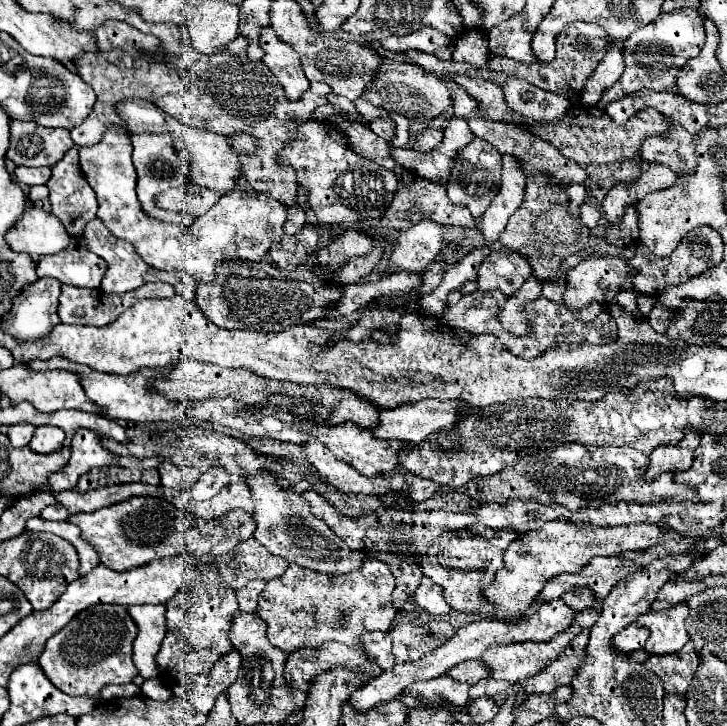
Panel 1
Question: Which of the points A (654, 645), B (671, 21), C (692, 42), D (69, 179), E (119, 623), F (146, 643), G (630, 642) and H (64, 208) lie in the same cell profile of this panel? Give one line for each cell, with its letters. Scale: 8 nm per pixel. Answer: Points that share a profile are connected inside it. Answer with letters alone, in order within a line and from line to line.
A
B C
D H
E
F
G

